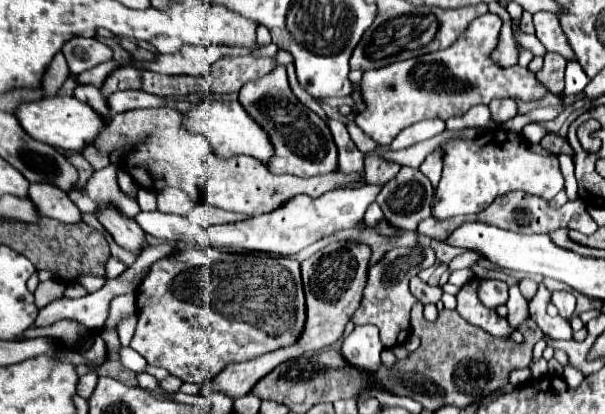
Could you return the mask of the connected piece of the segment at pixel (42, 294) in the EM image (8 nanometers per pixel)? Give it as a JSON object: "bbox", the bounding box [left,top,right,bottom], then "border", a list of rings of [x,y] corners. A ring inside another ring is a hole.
{"bbox":[34,278,66,310],"border":[[[52,278],[52,280],[40,282],[38,288],[36,288],[36,292],[34,292],[36,308],[40,310],[40,308],[48,306],[48,302],[58,300],[60,296],[64,296],[64,290],[66,290],[66,286],[64,286],[64,282],[60,282],[60,280],[54,280],[54,278]]]}

